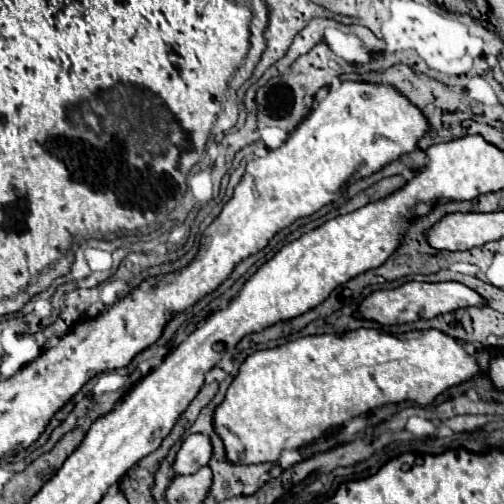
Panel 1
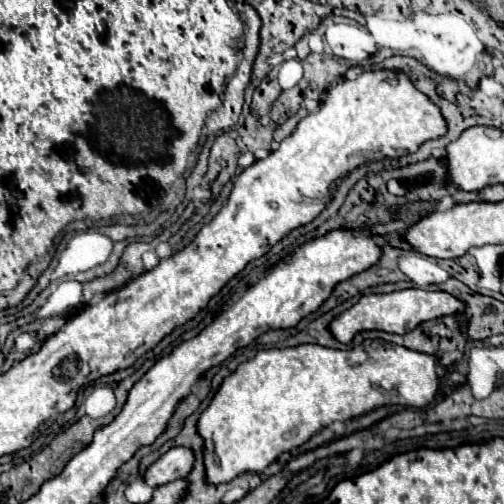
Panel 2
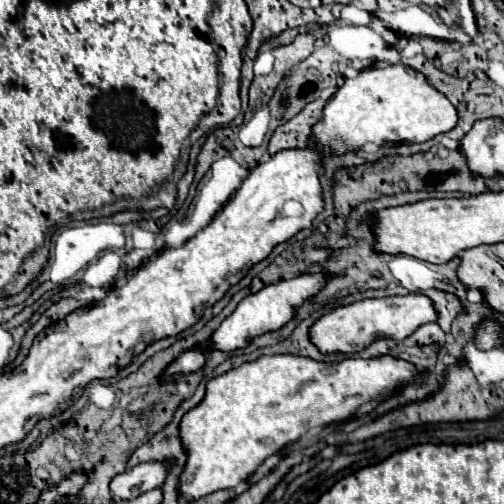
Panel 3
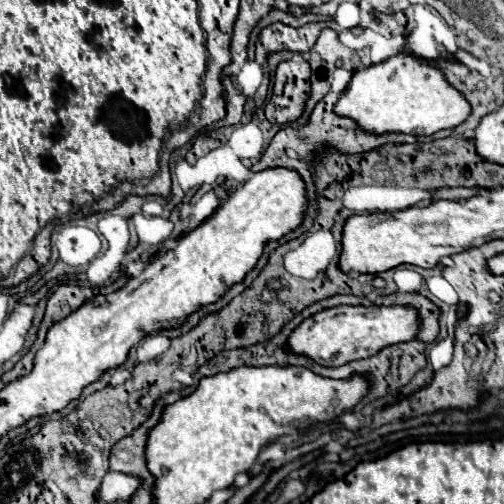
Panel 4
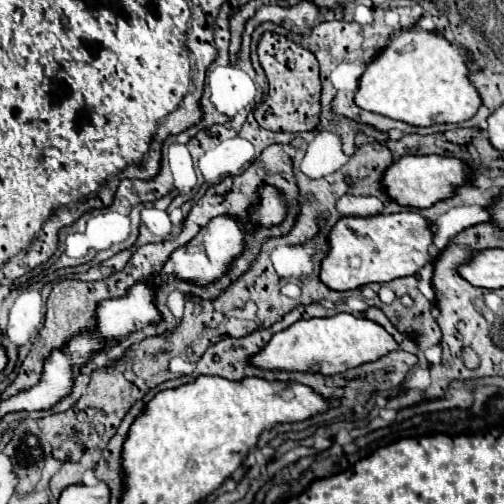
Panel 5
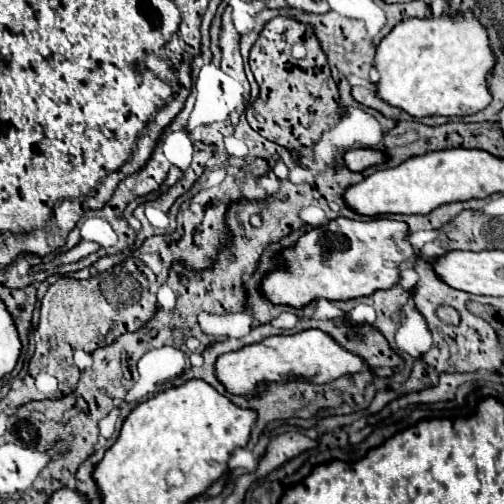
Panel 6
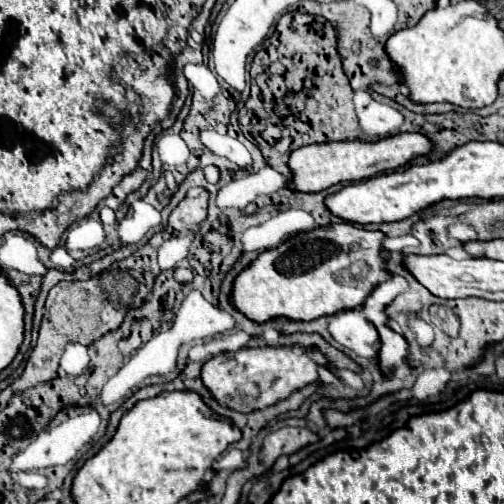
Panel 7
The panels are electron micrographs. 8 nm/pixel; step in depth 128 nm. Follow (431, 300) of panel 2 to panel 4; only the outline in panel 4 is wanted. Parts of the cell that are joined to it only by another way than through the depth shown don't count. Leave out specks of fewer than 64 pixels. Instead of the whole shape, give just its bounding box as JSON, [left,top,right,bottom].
[284,306,418,366]

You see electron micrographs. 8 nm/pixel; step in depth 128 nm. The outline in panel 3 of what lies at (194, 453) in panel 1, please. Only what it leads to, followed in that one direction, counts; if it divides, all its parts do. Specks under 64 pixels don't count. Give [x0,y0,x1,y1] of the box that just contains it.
[110,462,166,498]

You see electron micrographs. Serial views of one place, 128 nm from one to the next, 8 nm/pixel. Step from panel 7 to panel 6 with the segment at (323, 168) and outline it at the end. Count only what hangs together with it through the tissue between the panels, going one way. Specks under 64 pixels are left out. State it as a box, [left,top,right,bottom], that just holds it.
[344,148,384,172]

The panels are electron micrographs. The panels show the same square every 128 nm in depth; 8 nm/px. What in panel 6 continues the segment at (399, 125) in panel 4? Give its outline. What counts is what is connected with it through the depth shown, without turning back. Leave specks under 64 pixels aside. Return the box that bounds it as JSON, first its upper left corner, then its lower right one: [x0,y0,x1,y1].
[376,12,496,116]

